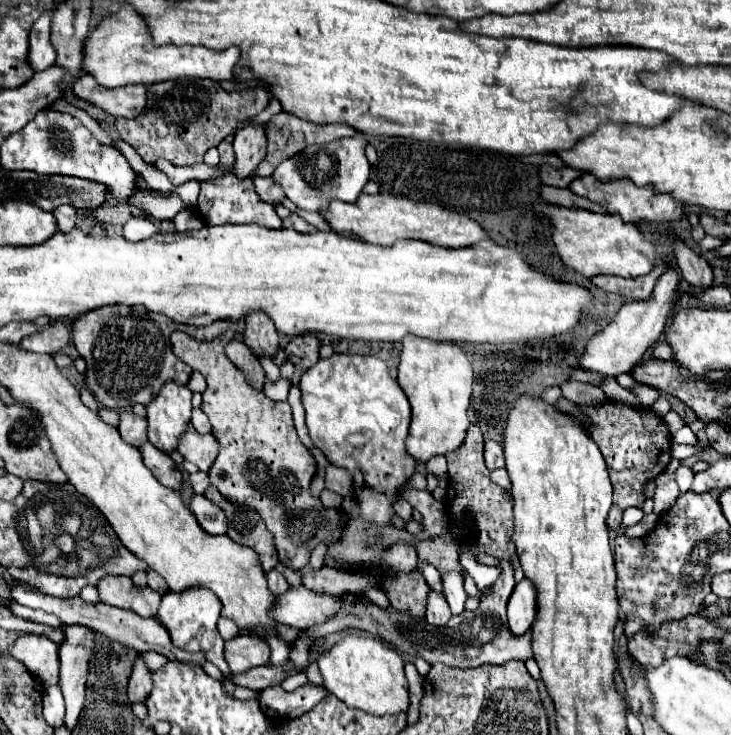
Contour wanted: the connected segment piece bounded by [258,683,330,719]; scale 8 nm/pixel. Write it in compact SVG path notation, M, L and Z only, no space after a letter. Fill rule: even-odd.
M306 683L306 685L298 687L292 693L284 691L282 687L264 689L264 691L260 691L260 699L258 701L262 705L268 705L270 709L278 711L286 719L296 719L296 717L304 715L306 711L310 711L312 707L316 707L328 695L330 693L326 691L326 687L314 685L314 683Z

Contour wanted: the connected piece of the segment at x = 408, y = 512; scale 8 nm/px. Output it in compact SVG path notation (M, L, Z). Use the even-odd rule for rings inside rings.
M398 497L394 503L394 510L396 514L400 516L404 521L408 521L412 518L412 506L403 497Z

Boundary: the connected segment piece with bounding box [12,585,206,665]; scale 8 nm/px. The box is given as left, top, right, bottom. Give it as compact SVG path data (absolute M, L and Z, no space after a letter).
M12 585L12 597L16 603L32 607L32 609L42 609L46 613L56 615L64 625L84 625L96 633L106 635L108 639L126 645L126 647L134 647L136 651L156 651L164 657L168 657L170 661L180 661L180 663L198 663L204 665L206 657L204 653L188 653L180 647L176 647L172 643L172 639L168 637L168 631L160 625L158 619L154 617L140 617L134 611L124 611L106 603L84 603L80 597L72 597L72 599L56 599L56 597L48 597L48 595L36 595L36 591L32 591L32 587L20 587L20 585Z

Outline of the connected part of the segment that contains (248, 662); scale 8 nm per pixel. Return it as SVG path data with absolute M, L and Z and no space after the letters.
M240 633L238 637L226 641L224 655L226 655L226 661L232 669L232 673L244 673L252 667L268 663L270 645L258 635Z

